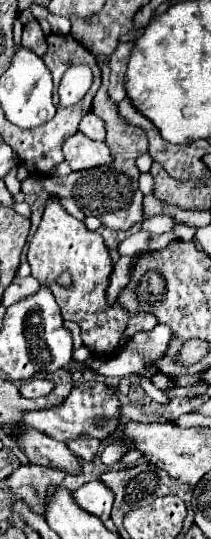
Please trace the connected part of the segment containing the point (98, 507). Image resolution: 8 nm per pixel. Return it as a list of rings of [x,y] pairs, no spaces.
[[[91,480],[91,482],[83,484],[81,488],[77,488],[73,492],[73,498],[83,510],[99,516],[103,522],[109,518],[111,506],[115,500],[113,492],[101,480]]]

